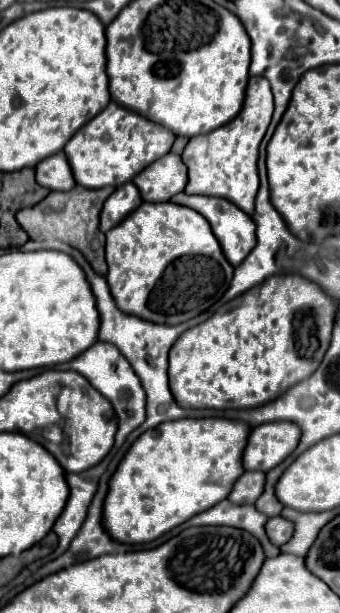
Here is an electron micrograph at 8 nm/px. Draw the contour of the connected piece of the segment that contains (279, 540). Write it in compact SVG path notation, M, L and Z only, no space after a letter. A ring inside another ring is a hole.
M275 516L275 518L267 520L265 530L267 530L267 534L275 546L283 546L293 536L293 522L285 520L283 516ZM285 532L287 532L287 540L285 540Z

